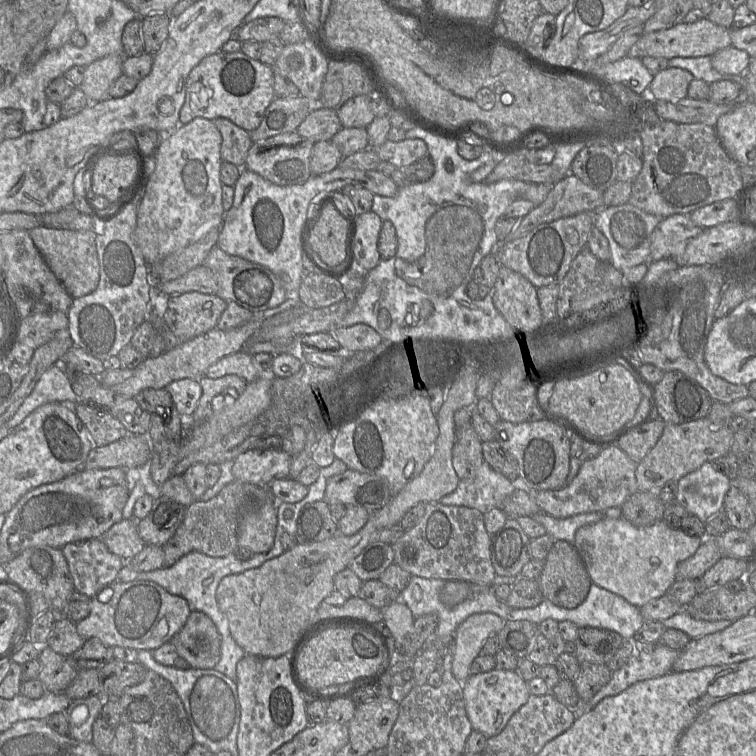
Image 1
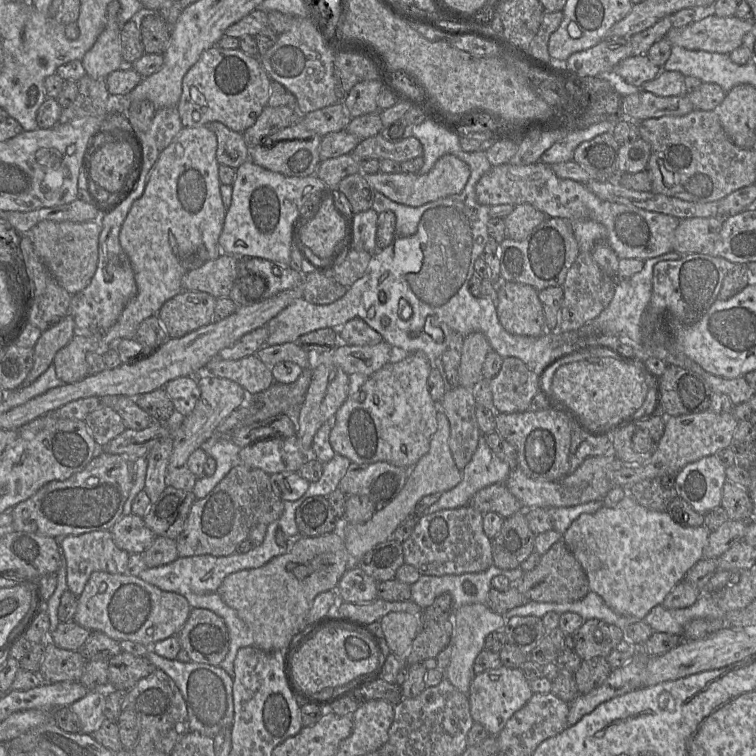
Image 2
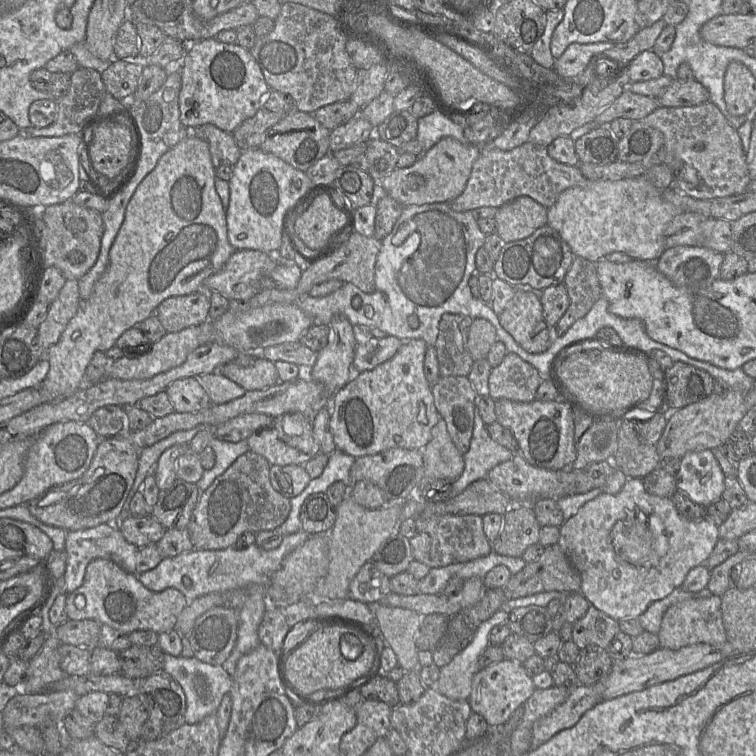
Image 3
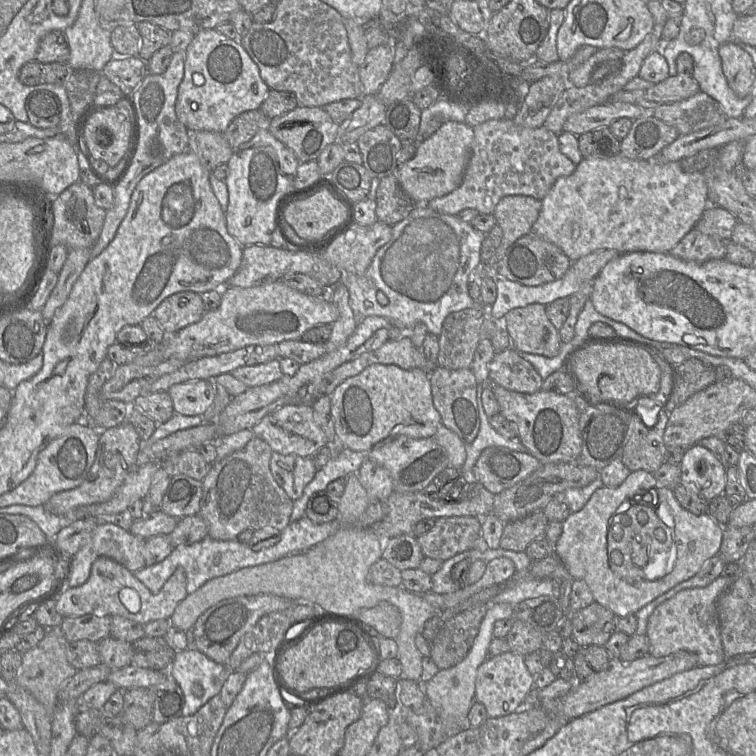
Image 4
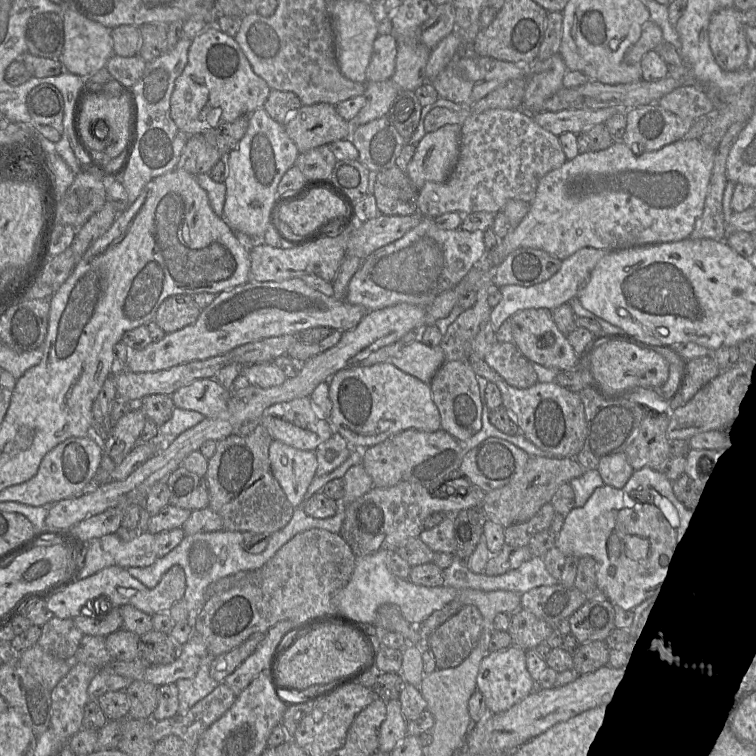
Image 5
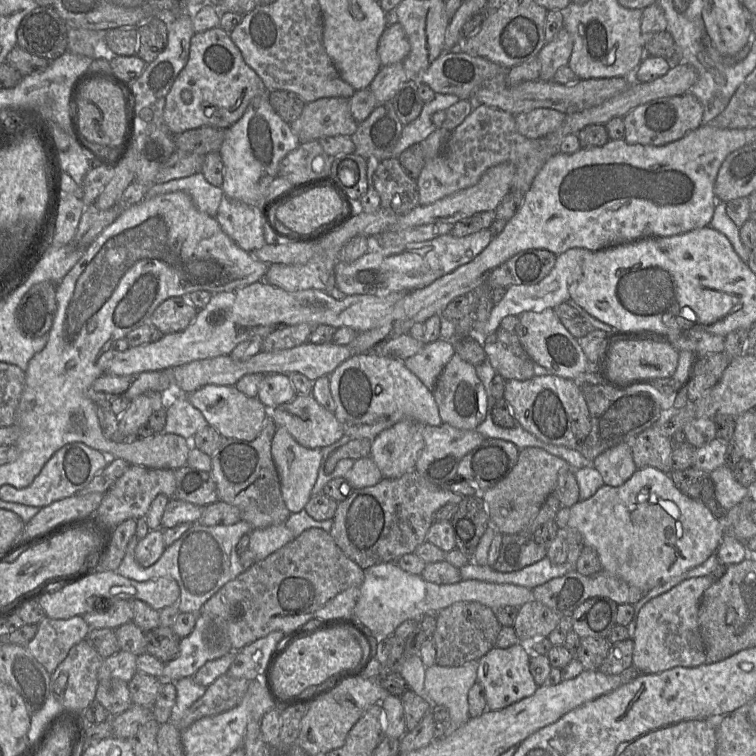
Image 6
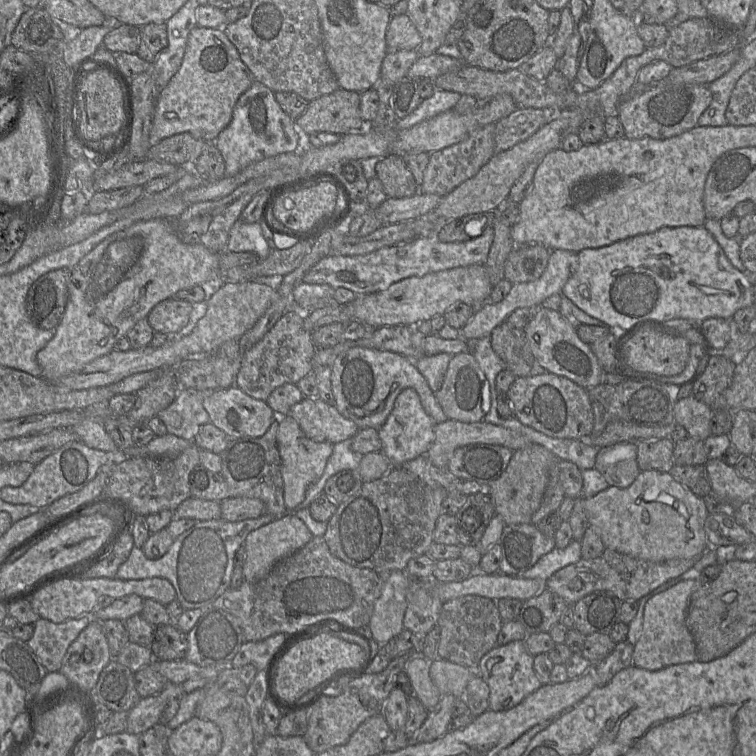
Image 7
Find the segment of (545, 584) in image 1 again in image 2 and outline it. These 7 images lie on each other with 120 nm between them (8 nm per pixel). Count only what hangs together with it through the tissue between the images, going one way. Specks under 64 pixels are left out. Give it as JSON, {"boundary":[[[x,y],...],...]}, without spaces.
{"boundary":[[[563,540],[554,543],[542,555],[539,564],[533,570],[523,573],[515,585],[528,600],[537,602],[573,602],[582,599],[590,591],[582,565]]]}

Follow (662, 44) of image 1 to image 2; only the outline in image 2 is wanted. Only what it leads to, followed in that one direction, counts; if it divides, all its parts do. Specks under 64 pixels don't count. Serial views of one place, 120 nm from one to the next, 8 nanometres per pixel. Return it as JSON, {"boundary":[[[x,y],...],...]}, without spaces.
{"boundary":[[[707,15],[685,27],[672,27],[665,38],[672,46],[680,46],[687,50],[729,55],[742,46],[744,36],[754,24],[754,21],[741,20],[735,15],[732,17]]]}

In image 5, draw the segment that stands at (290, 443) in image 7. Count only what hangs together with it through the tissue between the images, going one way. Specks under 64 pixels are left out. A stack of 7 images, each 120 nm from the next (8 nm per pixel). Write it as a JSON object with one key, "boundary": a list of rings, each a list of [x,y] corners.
{"boundary":[[[279,440],[269,447],[270,469],[294,508],[303,507],[304,495],[316,476],[315,451],[300,450]]]}

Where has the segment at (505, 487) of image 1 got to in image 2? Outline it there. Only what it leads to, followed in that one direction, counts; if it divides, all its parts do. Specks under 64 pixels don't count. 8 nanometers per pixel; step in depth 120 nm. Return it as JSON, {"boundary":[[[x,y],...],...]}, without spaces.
{"boundary":[[[481,433],[478,447],[462,471],[462,480],[454,488],[443,492],[437,502],[423,510],[421,517],[440,510],[457,509],[469,505],[473,496],[481,489],[504,484],[510,474],[509,465],[498,458],[486,443]]]}

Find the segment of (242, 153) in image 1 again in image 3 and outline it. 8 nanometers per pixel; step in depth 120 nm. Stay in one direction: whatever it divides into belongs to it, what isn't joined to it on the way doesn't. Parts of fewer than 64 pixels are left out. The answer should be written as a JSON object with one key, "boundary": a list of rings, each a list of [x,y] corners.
{"boundary":[[[207,123],[192,128],[191,134],[208,143],[215,169],[223,165],[233,167],[242,153],[232,133],[223,131],[214,124]]]}

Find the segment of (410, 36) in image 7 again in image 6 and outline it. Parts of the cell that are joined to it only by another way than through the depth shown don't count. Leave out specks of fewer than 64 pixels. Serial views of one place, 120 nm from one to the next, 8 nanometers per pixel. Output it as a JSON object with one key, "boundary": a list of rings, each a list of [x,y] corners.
{"boundary":[[[399,22],[383,31],[378,43],[378,55],[382,67],[402,62],[409,52],[409,41]]]}

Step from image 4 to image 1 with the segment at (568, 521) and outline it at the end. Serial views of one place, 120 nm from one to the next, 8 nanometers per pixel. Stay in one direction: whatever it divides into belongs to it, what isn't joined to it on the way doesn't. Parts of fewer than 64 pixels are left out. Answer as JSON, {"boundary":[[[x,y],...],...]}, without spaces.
{"boundary":[[[621,517],[619,519],[603,518],[595,524],[580,527],[575,533],[574,546],[579,552],[593,583],[640,608],[667,594],[668,589],[677,579],[679,564],[694,555],[703,539],[688,536],[681,530],[673,529],[663,519],[651,526],[636,527]]]}

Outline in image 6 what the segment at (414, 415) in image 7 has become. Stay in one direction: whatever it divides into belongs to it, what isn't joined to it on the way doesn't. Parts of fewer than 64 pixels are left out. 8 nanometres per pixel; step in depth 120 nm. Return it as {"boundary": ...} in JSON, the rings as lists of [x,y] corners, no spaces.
{"boundary":[[[402,420],[372,440],[370,457],[383,478],[399,478],[415,470],[424,447],[422,426],[415,421]]]}

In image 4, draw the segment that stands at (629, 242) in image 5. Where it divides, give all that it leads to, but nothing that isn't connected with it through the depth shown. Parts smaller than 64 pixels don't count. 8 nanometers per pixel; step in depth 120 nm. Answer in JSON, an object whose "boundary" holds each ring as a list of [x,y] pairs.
{"boundary":[[[621,153],[606,158],[583,158],[571,175],[555,181],[541,202],[539,217],[530,232],[558,246],[572,262],[596,250],[669,253],[709,206],[701,171],[687,173],[680,161],[657,163],[631,159]]]}

